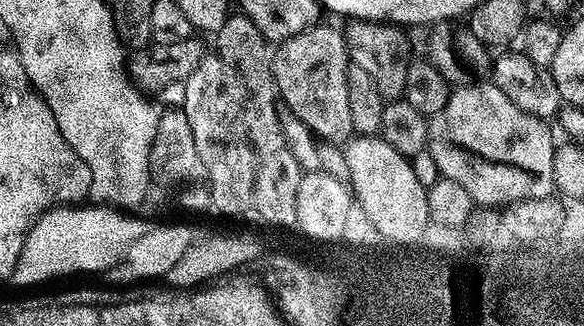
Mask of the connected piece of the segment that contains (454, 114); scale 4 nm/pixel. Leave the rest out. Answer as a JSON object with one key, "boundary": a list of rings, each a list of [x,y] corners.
{"boundary":[[[480,82],[478,84],[465,84],[456,87],[451,93],[449,102],[445,102],[445,110],[441,110],[436,116],[430,117],[429,131],[427,133],[426,151],[433,154],[433,162],[437,162],[437,170],[440,177],[445,180],[457,182],[464,188],[471,201],[479,206],[506,206],[513,202],[521,202],[521,198],[545,198],[555,192],[555,183],[553,182],[553,154],[557,147],[557,140],[551,137],[552,125],[546,120],[540,120],[538,116],[529,114],[525,110],[517,110],[505,94],[495,84],[490,82]]]}

